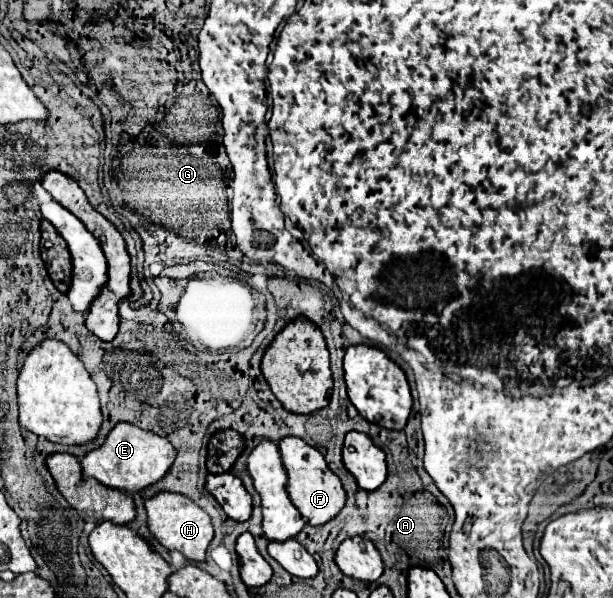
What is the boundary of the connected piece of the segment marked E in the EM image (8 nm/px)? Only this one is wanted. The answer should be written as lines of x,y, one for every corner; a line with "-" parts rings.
118,422
110,430
110,434
104,438
104,444
100,448
90,450
80,460
80,466
82,466
82,476
86,478
96,478
98,482
110,488
118,488
122,492
138,492
158,482
168,472
174,458
176,458
176,450
166,438
154,432
142,430
134,424

